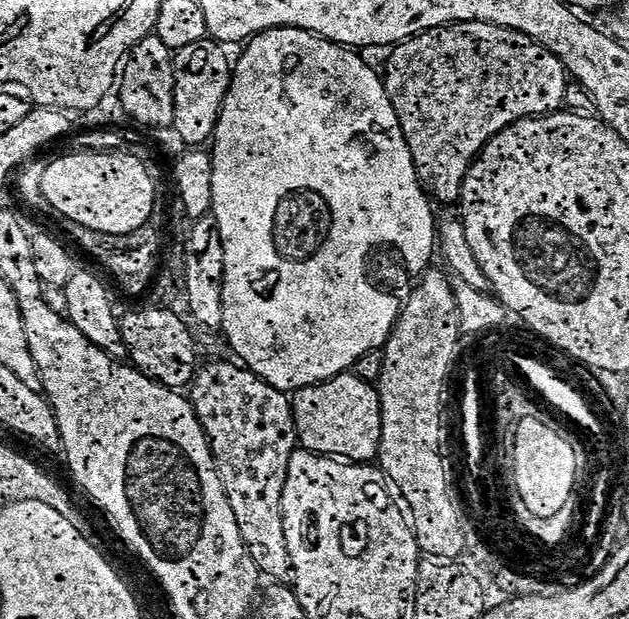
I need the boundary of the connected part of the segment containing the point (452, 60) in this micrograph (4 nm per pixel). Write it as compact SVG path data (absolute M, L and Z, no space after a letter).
M453 23L445 27L435 27L431 31L423 31L411 39L406 39L404 43L398 44L388 55L391 56L387 59L385 82L389 93L389 101L401 121L401 129L405 133L405 141L409 145L409 153L413 157L413 165L419 174L419 182L423 184L428 196L436 204L458 204L460 202L463 194L463 183L470 175L475 160L487 148L490 139L496 139L504 129L515 126L522 119L533 119L556 114L562 108L559 106L562 105L563 98L567 95L569 76L561 60L553 53L549 53L549 49L545 49L542 43L534 43L525 33L514 31L508 27L498 27L492 23Z

